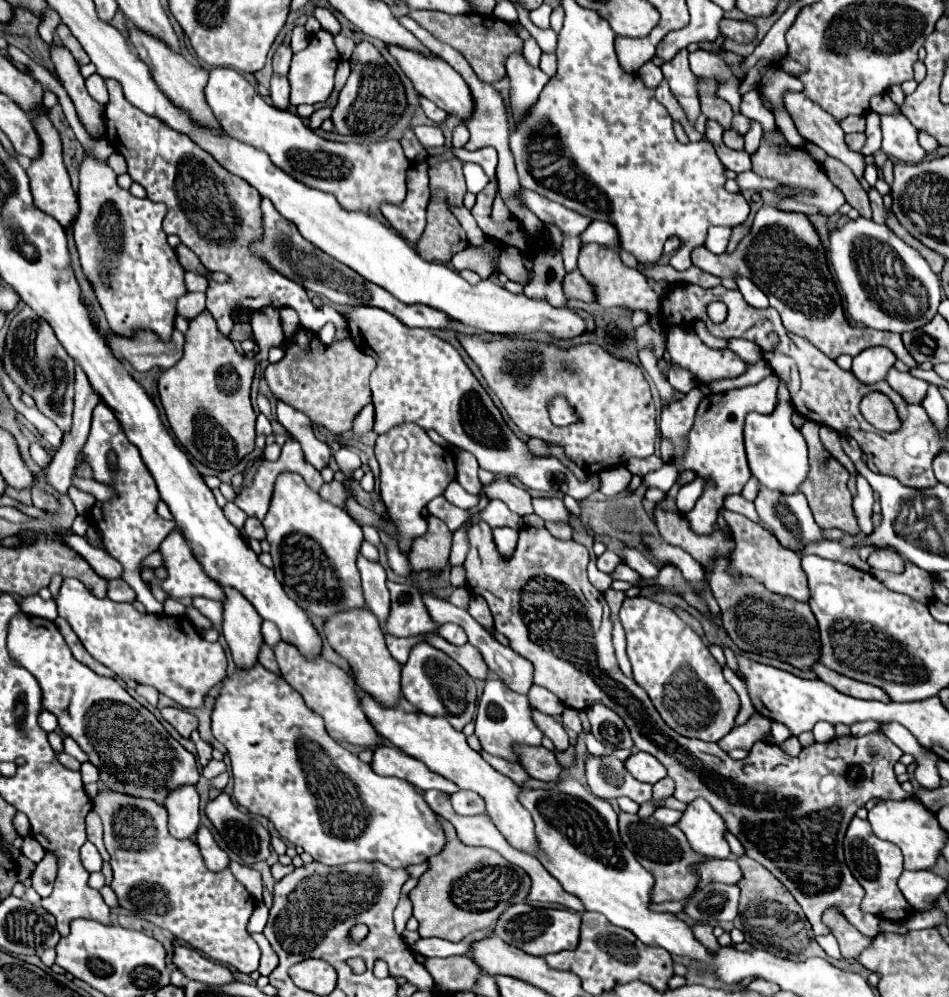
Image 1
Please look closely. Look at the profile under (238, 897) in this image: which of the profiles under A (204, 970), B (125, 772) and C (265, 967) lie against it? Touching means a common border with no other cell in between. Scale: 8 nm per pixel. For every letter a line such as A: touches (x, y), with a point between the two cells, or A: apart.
A: touches (209, 957)
B: touches (130, 794)
C: touches (259, 949)

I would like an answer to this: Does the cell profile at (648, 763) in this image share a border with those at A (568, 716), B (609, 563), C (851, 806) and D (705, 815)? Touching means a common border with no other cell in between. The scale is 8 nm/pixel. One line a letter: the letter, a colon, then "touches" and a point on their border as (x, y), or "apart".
A: apart
B: apart
C: touches (654, 757)
D: apart

